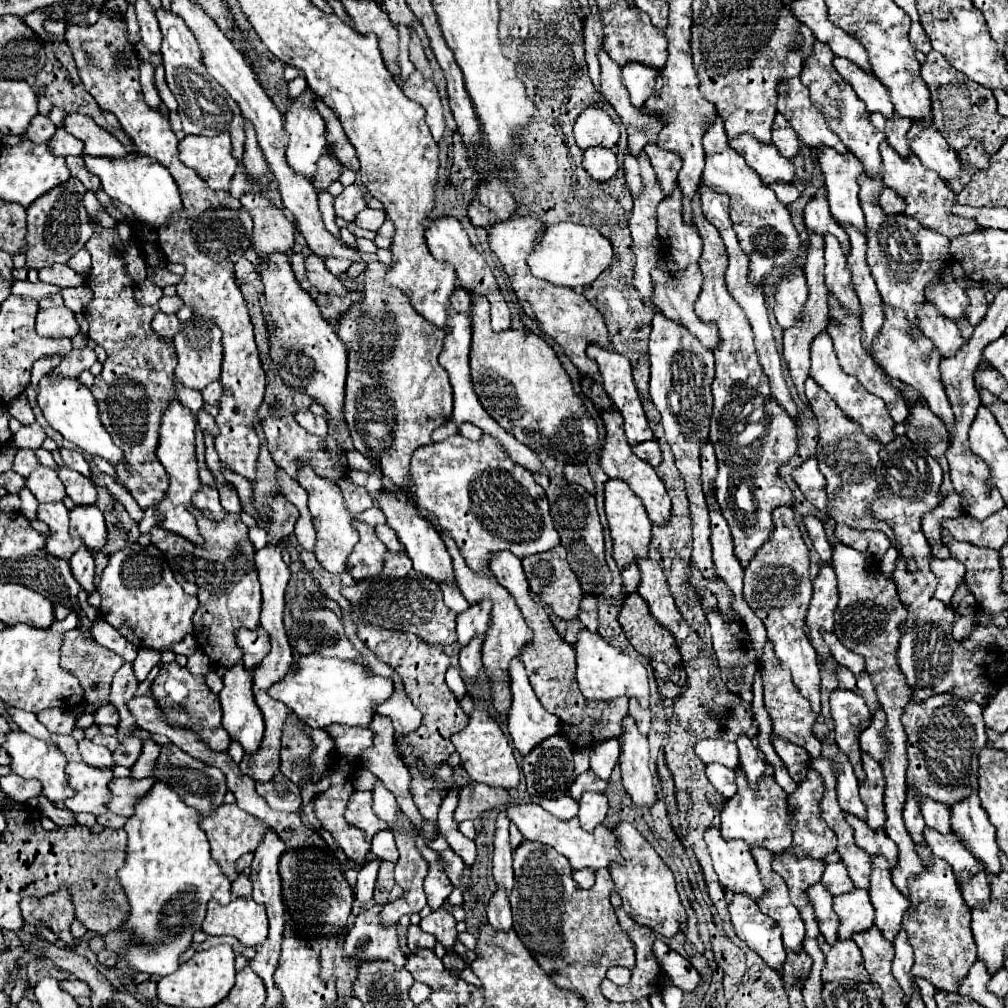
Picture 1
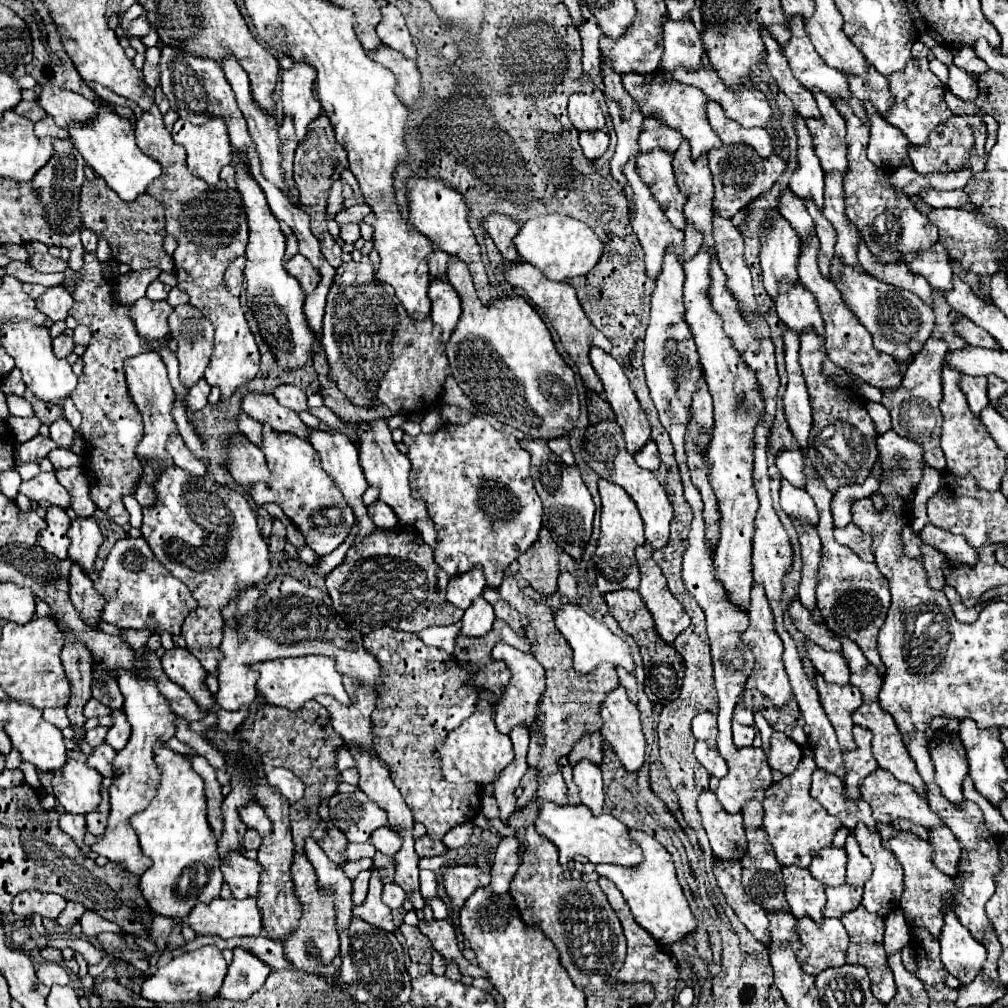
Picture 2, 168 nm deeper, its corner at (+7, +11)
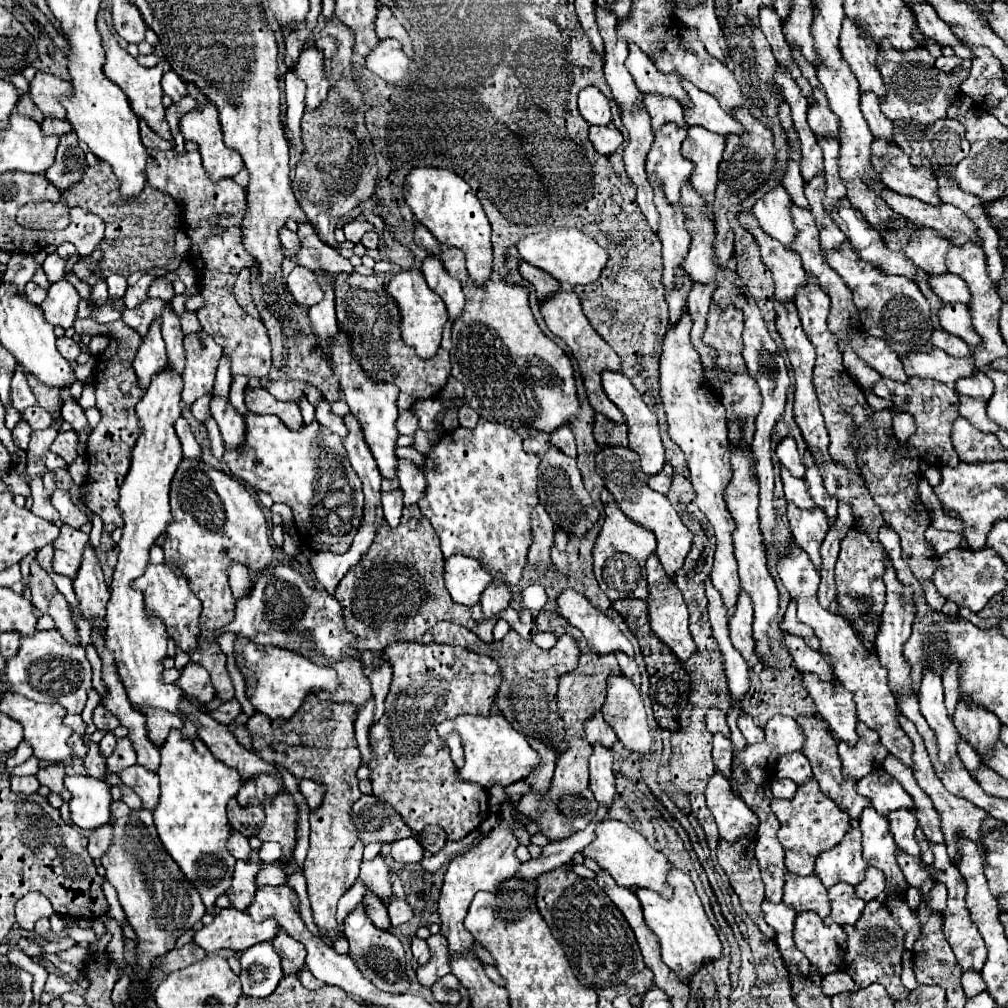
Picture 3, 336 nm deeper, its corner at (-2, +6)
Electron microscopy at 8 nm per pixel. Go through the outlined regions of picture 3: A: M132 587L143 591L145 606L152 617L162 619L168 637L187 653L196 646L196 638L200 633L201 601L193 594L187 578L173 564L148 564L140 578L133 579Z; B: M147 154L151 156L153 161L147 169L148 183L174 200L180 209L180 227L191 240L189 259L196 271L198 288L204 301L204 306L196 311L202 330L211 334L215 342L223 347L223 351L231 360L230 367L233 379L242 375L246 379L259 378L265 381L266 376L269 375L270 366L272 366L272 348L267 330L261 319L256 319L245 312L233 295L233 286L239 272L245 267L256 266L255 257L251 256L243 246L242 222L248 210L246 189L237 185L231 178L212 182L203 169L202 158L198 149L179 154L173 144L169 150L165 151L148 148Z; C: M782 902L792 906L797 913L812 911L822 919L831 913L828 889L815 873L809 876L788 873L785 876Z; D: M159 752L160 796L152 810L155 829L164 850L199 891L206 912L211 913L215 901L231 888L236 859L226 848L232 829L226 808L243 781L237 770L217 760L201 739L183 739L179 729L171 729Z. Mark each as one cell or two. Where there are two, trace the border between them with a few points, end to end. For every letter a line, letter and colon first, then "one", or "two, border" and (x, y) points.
A: one
B: one
C: one
D: one

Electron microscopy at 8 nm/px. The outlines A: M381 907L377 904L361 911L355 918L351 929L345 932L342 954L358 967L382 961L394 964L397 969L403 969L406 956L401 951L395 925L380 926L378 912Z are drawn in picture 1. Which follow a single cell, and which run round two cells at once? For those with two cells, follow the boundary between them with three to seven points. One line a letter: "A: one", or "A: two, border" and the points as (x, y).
A: one

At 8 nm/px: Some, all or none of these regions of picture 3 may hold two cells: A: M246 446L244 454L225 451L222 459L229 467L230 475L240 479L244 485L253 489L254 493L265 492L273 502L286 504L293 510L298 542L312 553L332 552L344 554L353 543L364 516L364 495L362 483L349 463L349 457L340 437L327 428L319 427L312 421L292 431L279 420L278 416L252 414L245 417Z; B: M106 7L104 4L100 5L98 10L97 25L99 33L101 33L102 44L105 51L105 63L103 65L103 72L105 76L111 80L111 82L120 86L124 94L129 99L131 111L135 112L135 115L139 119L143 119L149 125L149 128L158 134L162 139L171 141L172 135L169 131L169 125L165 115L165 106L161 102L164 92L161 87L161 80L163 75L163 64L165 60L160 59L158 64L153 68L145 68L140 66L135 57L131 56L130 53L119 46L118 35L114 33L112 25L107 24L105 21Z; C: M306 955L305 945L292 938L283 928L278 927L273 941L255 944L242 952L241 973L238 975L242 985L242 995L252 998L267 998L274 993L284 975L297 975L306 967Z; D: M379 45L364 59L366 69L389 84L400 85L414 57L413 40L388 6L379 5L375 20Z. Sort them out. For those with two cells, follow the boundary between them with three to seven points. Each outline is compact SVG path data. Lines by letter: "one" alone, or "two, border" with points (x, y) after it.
A: one
B: one
C: two, border (271, 941), (270, 944), (278, 955), (284, 974)
D: two, border (380, 40), (386, 37), (393, 38), (399, 43), (401, 49), (411, 57)

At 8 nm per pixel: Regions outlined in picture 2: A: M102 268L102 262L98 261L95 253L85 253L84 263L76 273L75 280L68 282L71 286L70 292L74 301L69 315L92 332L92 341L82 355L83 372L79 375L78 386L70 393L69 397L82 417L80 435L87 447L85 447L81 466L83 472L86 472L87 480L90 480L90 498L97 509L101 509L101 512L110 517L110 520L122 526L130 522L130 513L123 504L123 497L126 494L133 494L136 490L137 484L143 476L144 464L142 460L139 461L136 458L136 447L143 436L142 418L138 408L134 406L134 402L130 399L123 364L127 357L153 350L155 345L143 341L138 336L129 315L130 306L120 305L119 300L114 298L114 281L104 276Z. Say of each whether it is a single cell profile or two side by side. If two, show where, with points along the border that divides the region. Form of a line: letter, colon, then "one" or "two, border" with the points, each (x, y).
A: one

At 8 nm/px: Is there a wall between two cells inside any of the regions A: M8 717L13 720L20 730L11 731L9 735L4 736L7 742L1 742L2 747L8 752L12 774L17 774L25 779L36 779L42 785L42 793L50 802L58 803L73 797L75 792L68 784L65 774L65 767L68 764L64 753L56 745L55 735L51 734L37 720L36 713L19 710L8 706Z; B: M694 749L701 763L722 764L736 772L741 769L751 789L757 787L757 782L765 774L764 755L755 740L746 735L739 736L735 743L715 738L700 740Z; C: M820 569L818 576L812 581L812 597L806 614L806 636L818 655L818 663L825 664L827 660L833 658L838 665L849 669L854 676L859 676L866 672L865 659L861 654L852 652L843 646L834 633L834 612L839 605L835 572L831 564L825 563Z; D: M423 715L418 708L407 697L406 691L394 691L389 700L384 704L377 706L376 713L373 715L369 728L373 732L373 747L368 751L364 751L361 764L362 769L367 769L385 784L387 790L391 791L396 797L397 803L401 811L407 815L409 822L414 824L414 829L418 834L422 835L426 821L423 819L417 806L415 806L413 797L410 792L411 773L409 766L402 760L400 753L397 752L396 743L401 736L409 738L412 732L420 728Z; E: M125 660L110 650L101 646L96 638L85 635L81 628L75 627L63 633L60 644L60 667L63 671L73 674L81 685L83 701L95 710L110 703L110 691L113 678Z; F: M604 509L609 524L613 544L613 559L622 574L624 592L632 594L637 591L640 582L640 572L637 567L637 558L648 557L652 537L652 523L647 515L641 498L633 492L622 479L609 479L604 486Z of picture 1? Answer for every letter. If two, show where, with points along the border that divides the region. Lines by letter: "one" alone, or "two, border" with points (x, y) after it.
A: two, border (20, 729), (38, 739), (42, 739), (46, 743), (55, 745)
B: two, border (735, 743), (738, 756), (740, 768)
C: two, border (833, 633), (825, 630), (821, 635), (832, 657)
D: two, border (375, 713), (385, 715), (390, 720), (393, 733), (398, 738)
E: one
F: one

